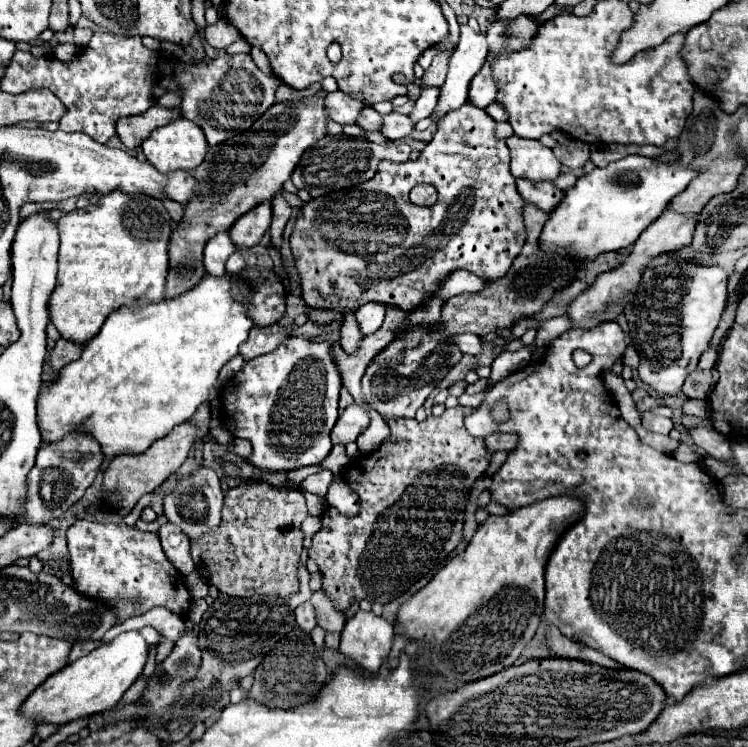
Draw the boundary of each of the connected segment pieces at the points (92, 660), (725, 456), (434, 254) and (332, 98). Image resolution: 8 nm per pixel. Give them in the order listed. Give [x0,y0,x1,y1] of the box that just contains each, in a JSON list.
[[21,632,149,724],[689,426,731,460],[291,102,525,314],[325,90,365,124]]

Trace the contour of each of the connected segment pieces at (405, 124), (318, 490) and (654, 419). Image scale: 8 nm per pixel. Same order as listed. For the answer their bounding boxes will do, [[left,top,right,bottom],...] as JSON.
[[381,112,415,140],[303,470,333,496],[641,412,673,434]]

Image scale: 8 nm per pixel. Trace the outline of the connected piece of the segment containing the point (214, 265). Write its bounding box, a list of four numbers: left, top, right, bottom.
[203,232,235,276]

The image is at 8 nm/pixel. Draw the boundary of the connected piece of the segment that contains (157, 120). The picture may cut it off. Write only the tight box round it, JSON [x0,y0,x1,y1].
[117,104,181,150]

